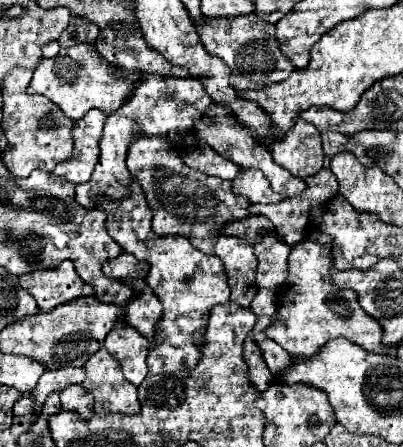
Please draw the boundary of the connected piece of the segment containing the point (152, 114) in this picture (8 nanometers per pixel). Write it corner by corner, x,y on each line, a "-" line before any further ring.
144,75
136,93
118,109
108,115
104,123
104,133
100,139
100,159
88,183
76,185
76,203
84,209
96,209
102,201
120,201
130,197
130,173
126,167
126,151
132,143
134,131
144,131
152,137
164,137
172,149
180,149
184,141
192,141
194,121
204,115
204,111
212,105
212,99
204,91
204,85
198,79
180,79
180,77
164,77
164,75

